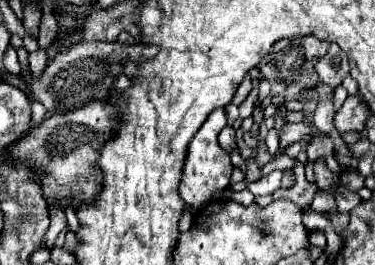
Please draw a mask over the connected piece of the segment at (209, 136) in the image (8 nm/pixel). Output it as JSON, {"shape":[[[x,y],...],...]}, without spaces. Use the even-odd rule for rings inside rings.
{"shape":[[[215,109],[207,121],[201,125],[201,129],[197,131],[197,135],[189,141],[189,149],[185,155],[185,163],[183,163],[183,175],[181,175],[181,185],[179,185],[179,195],[181,199],[191,207],[191,209],[201,209],[203,205],[207,205],[211,201],[211,195],[215,191],[225,191],[229,185],[229,177],[233,171],[231,159],[229,155],[221,149],[217,135],[219,131],[227,125],[225,119],[225,109]]]}

